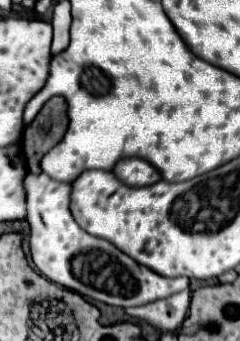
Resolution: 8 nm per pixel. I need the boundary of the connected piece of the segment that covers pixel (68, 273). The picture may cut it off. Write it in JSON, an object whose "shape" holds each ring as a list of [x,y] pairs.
{"shape":[[[48,174],[24,176],[26,192],[26,222],[30,224],[30,256],[38,272],[50,282],[74,290],[90,300],[98,300],[110,306],[142,306],[160,298],[168,298],[182,292],[188,286],[188,278],[166,278],[150,268],[134,262],[128,254],[118,250],[104,238],[90,236],[84,232],[70,214],[70,184],[56,182]]]}

